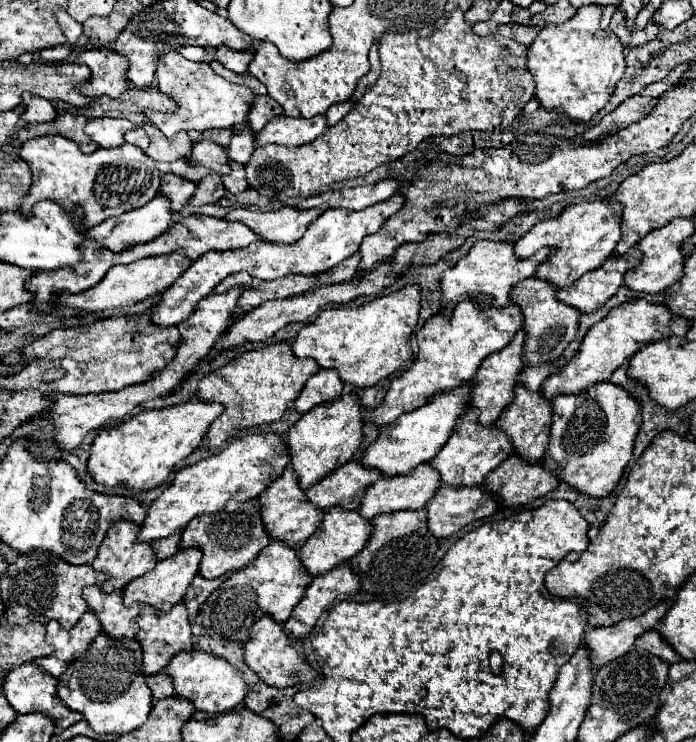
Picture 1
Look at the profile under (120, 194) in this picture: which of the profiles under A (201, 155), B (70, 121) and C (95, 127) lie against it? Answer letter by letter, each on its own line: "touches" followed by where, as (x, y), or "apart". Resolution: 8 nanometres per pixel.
A: apart
B: touches (70, 140)
C: touches (117, 146)

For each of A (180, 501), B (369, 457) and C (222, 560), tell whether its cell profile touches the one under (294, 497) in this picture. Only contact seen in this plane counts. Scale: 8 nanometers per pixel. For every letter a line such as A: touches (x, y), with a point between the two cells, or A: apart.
A: touches (272, 481)
B: apart
C: touches (262, 520)

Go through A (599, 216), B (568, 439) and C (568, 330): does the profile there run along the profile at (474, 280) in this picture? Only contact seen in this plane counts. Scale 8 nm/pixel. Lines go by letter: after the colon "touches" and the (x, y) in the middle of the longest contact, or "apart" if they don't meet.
A: touches (546, 257)
B: apart
C: touches (515, 284)

